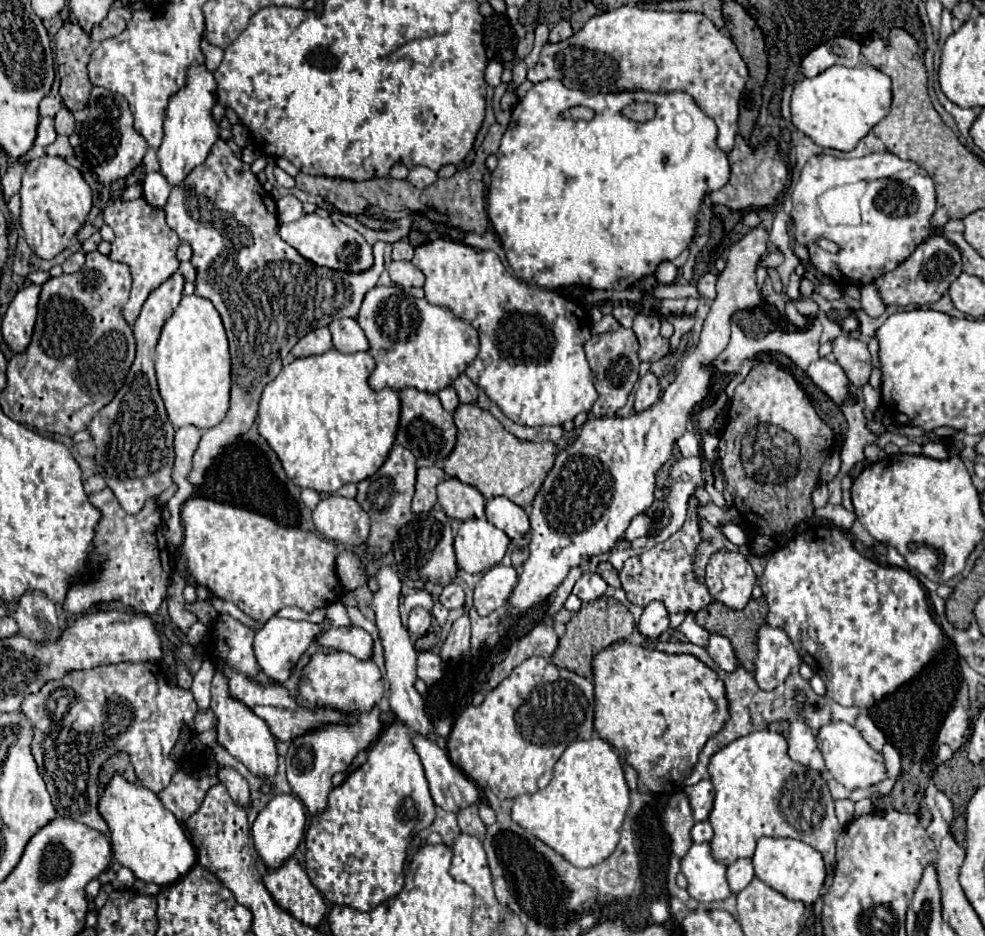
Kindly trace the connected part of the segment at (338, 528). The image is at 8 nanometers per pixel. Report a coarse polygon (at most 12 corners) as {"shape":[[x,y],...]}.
{"shape":[[329,495],[313,509],[317,531],[365,545],[371,519],[355,499]]}

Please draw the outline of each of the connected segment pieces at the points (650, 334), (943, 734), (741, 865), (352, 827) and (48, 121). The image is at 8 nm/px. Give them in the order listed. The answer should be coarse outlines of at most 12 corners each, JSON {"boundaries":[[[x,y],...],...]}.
{"boundaries":[[[635,313],[633,331],[639,359],[659,361],[669,341],[659,335],[661,321]],[[953,707],[937,743],[957,751],[967,741],[969,715]],[[751,859],[727,867],[729,889],[737,895],[753,879]],[[389,725],[329,793],[305,869],[337,905],[403,889],[435,819],[411,733]],[[43,117],[37,127],[35,145],[47,147],[55,141],[51,117]]]}

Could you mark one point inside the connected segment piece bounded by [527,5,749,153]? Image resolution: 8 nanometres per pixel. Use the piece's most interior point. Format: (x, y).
(630, 48)

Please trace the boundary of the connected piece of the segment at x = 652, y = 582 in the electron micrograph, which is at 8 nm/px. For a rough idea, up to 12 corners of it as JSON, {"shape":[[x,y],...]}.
{"shape":[[699,500],[683,531],[625,561],[633,605],[687,615],[713,603],[697,575]]}

